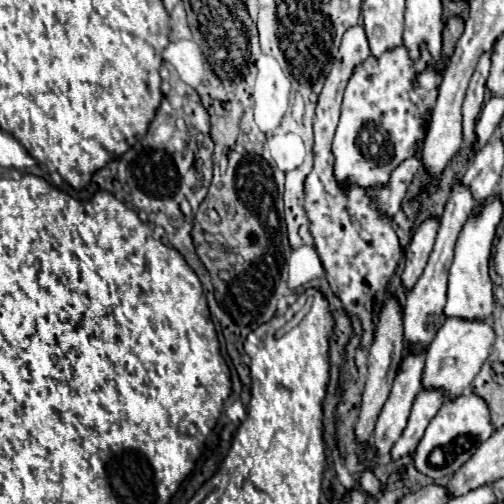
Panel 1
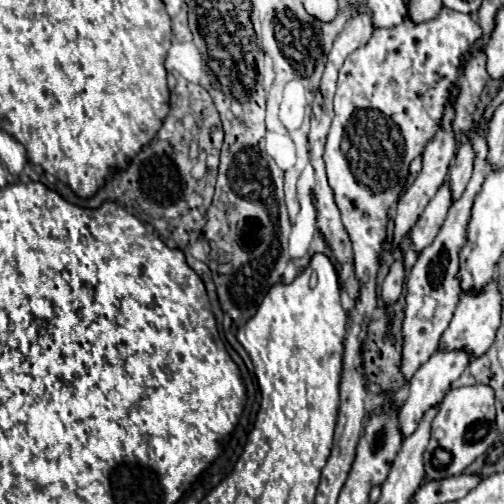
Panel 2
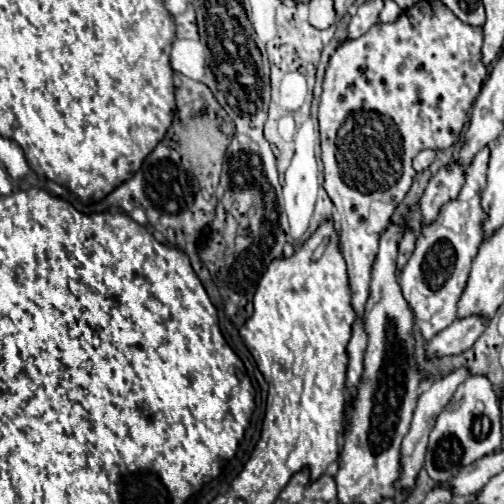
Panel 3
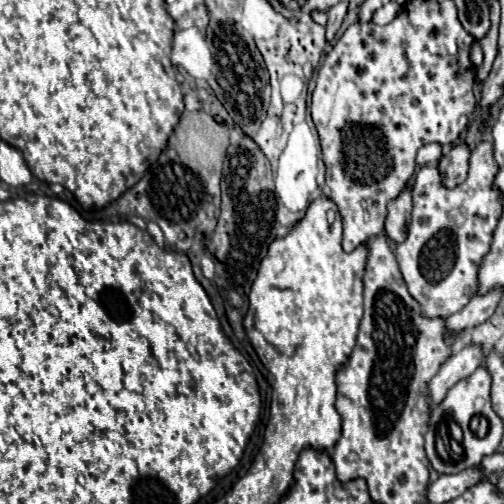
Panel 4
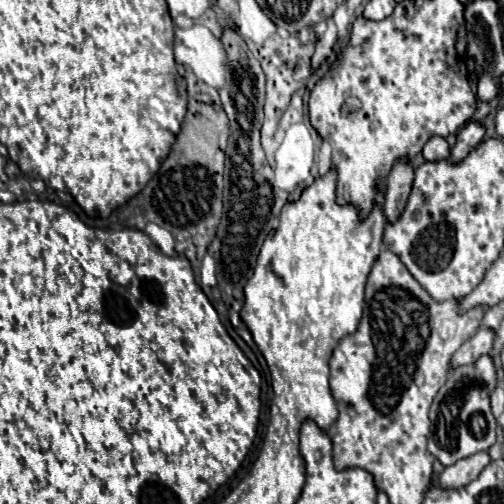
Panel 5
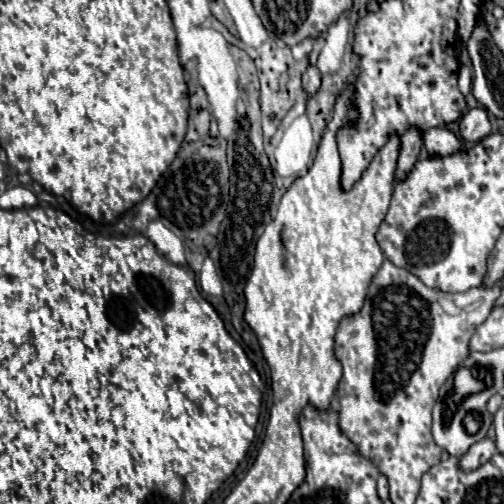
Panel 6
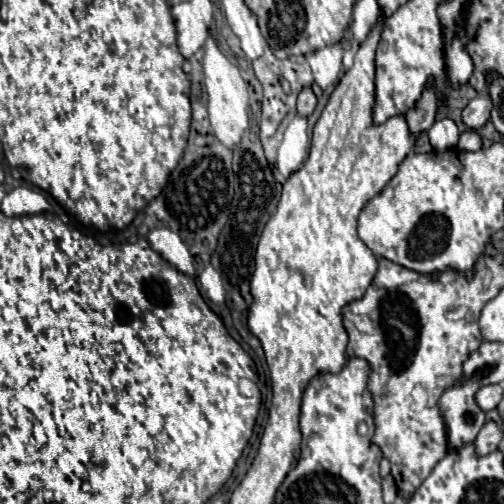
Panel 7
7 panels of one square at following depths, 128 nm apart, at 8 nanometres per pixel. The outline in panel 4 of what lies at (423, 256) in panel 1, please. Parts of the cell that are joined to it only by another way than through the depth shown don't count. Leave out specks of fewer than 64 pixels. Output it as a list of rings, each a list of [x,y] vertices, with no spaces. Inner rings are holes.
[[[464,144],[454,146],[446,156],[442,156],[438,168],[440,168],[442,184],[446,188],[456,188],[466,180],[468,158],[470,158],[470,150]]]

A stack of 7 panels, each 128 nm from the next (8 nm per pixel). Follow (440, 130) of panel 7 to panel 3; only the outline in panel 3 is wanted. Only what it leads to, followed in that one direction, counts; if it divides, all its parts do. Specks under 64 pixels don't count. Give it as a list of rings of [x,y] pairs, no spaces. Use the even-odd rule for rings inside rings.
[[[422,150],[416,158],[414,158],[414,170],[420,172],[420,170],[426,170],[436,158],[436,152],[434,150]]]

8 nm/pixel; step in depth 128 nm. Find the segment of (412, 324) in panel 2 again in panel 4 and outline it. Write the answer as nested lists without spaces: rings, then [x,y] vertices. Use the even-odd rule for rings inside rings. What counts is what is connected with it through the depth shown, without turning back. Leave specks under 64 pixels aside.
[[[480,142],[472,150],[466,182],[456,186],[454,190],[442,186],[440,172],[434,166],[422,166],[416,174],[414,188],[412,188],[414,210],[412,210],[412,220],[410,220],[410,228],[408,228],[410,232],[402,244],[394,244],[394,252],[396,252],[400,272],[404,276],[410,296],[420,304],[424,316],[428,316],[428,318],[448,318],[448,316],[452,316],[452,312],[460,312],[460,308],[464,308],[464,304],[468,304],[468,300],[476,292],[478,266],[480,266],[482,256],[490,248],[492,232],[494,232],[500,212],[502,212],[502,196],[498,190],[492,188],[496,172],[498,172],[498,166],[492,156],[492,144]]]

